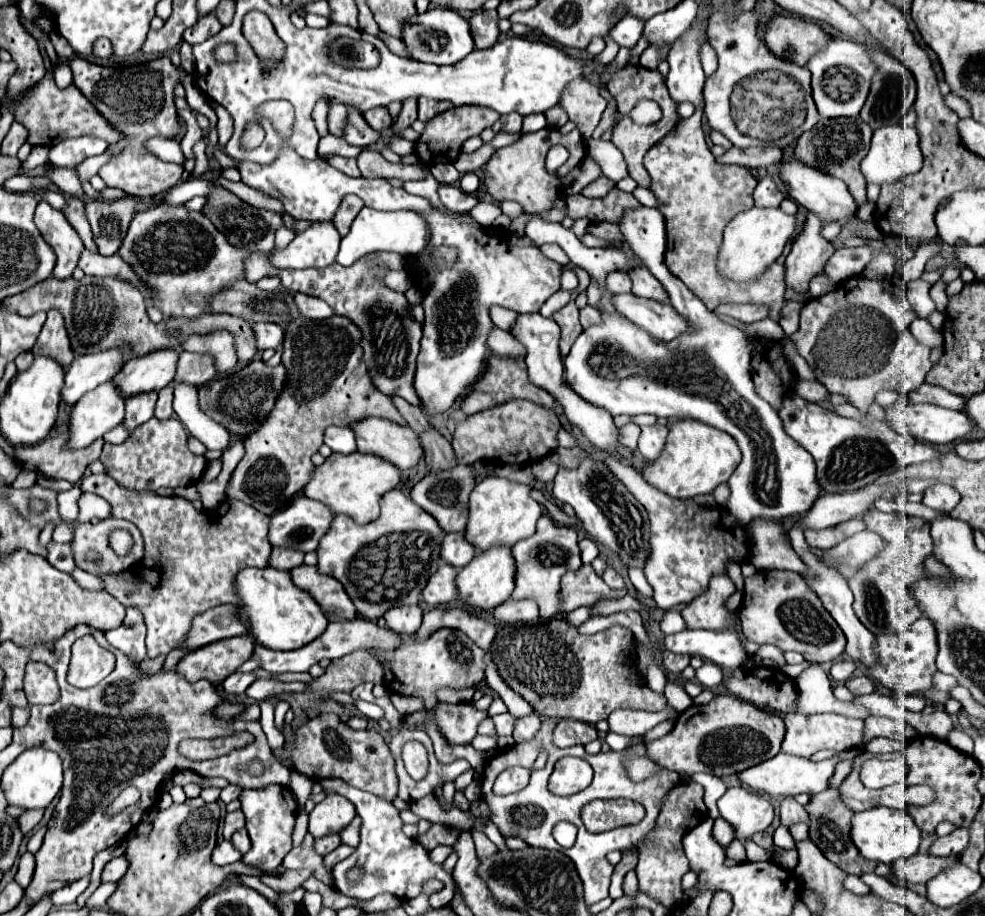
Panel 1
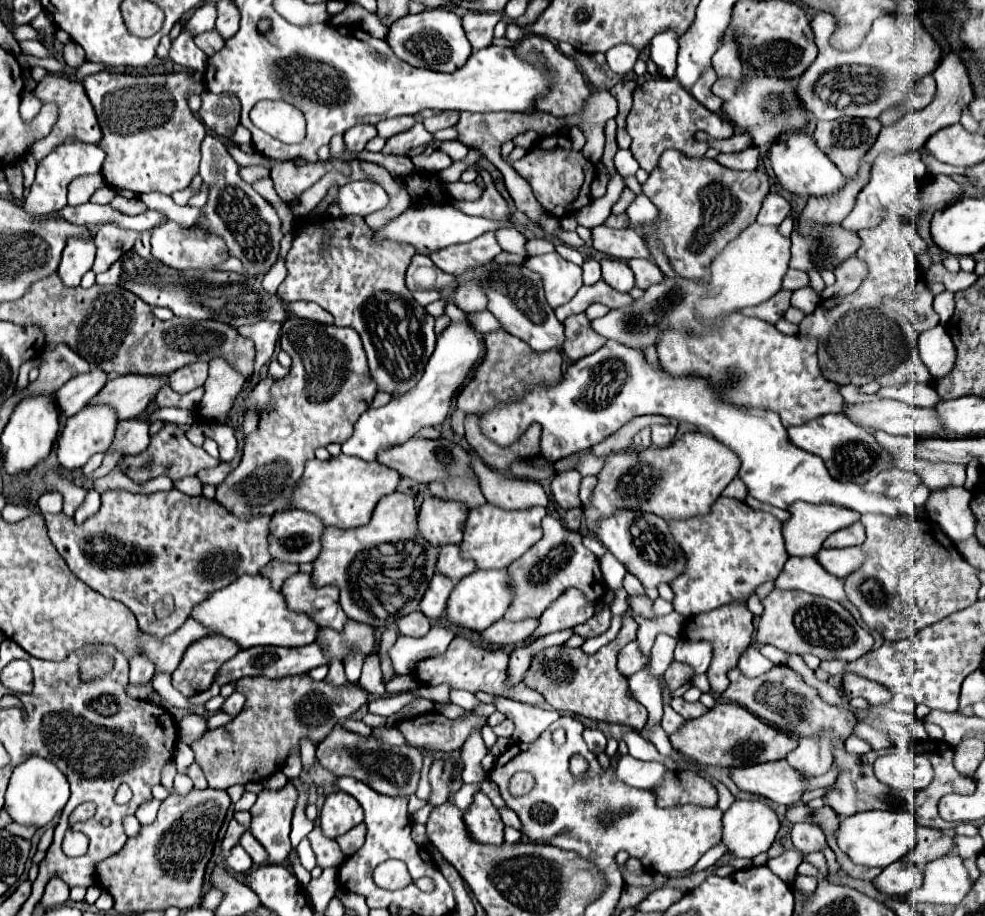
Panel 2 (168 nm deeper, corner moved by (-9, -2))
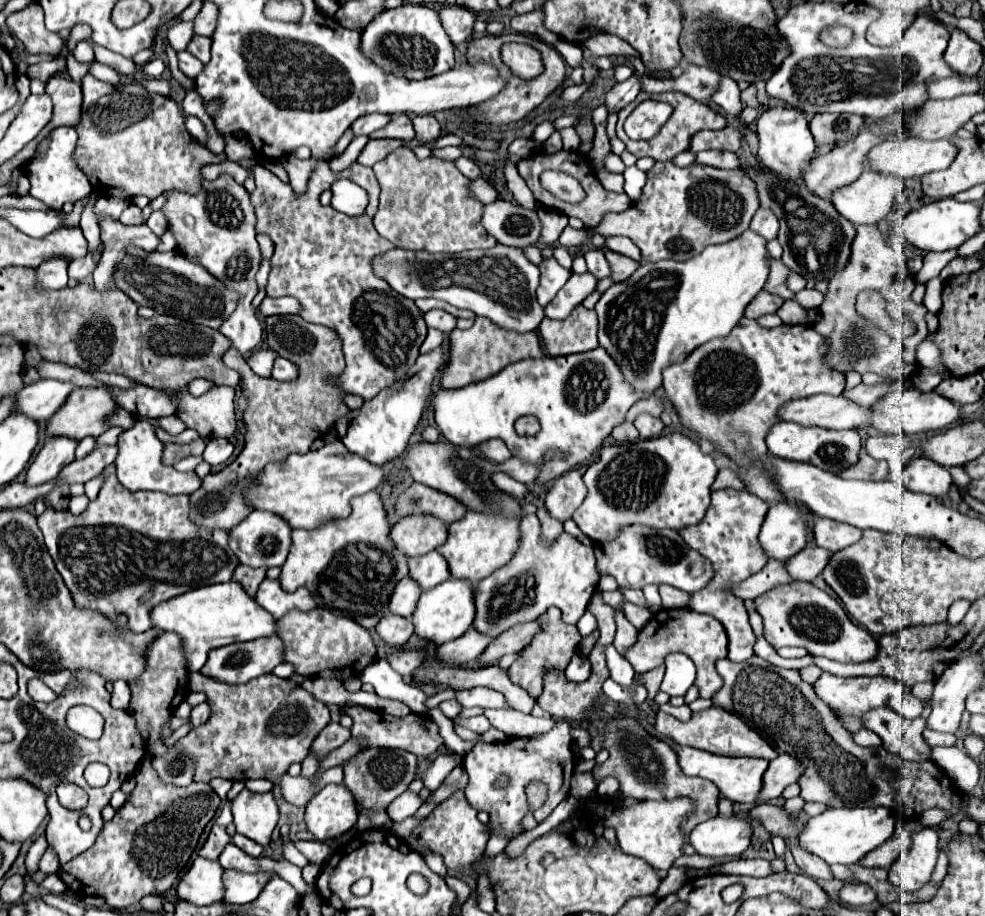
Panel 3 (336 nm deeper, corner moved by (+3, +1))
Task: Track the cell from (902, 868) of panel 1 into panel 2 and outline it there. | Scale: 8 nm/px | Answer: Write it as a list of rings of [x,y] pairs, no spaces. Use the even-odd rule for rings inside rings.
[[[896,861],[896,865],[888,865],[874,881],[872,885],[876,891],[884,893],[886,897],[892,895],[908,895],[916,885],[922,881],[922,869],[918,869],[912,863],[906,861]]]

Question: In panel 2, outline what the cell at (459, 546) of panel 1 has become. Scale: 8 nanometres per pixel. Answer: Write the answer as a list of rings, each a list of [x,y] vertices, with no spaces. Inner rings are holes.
[[[446,545],[446,547],[440,549],[436,571],[456,583],[462,577],[470,575],[472,571],[476,571],[476,565],[472,565],[472,561],[464,561],[460,557],[460,547],[458,545]]]

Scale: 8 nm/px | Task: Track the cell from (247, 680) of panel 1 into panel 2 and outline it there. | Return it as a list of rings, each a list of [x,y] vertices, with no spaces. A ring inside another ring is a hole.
[[[232,693],[232,695],[224,701],[224,705],[220,707],[220,711],[234,717],[234,715],[238,715],[238,713],[242,711],[242,707],[244,707],[244,695],[242,695],[242,693]]]

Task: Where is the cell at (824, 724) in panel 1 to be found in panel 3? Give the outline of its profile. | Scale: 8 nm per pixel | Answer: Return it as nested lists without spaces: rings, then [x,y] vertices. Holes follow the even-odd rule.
[[[780,754],[776,760],[770,762],[764,774],[764,790],[760,794],[760,800],[778,798],[788,784],[798,782],[802,772],[804,772],[804,766],[800,766],[800,762],[792,758],[792,754]]]

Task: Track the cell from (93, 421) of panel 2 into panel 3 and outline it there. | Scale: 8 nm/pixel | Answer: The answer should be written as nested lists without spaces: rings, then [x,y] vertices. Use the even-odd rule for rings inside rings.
[[[66,436],[48,438],[44,448],[38,452],[38,456],[34,458],[34,462],[26,472],[26,484],[38,486],[56,478],[60,470],[74,460],[76,446],[78,446],[78,440],[74,438],[66,438]]]

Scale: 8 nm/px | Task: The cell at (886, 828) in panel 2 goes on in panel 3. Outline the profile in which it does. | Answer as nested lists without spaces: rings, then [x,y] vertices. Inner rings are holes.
[[[884,806],[830,808],[808,820],[804,832],[798,836],[798,844],[828,864],[856,864],[860,858],[876,850],[876,846],[882,846],[894,834],[894,824],[894,814]]]

